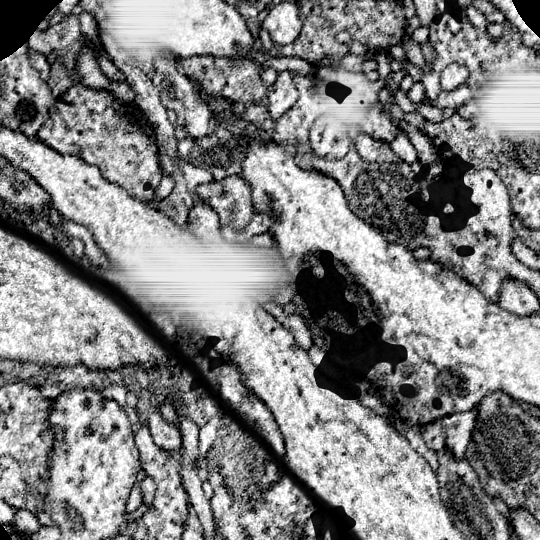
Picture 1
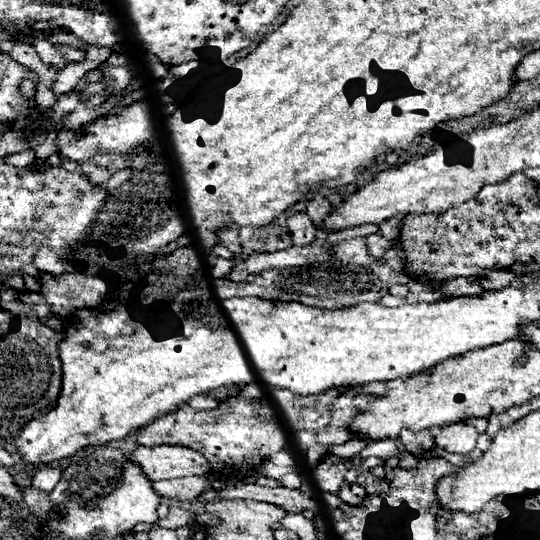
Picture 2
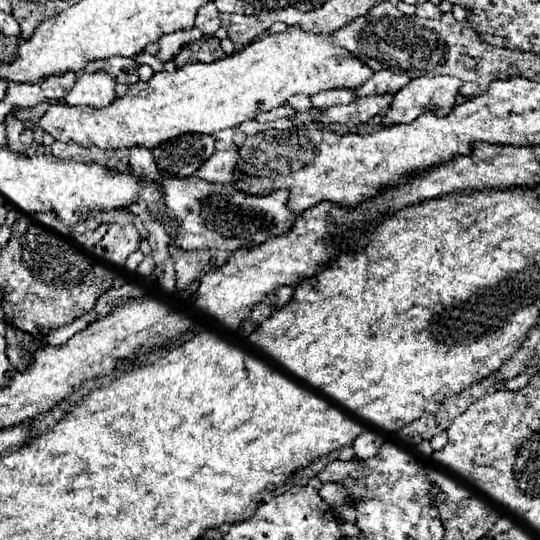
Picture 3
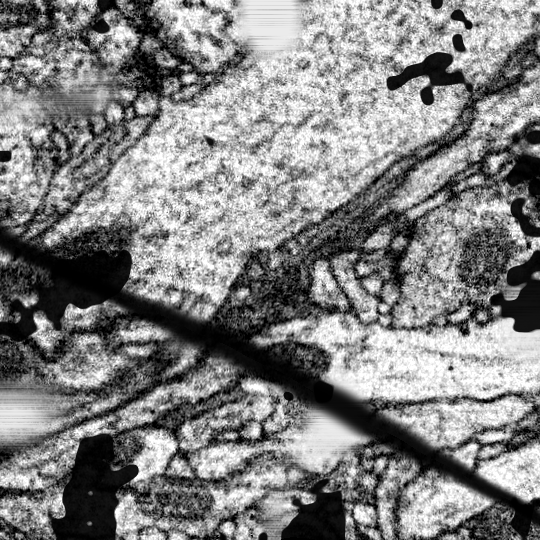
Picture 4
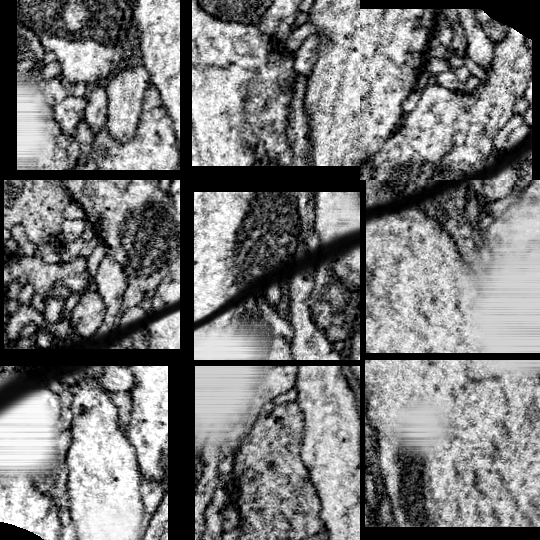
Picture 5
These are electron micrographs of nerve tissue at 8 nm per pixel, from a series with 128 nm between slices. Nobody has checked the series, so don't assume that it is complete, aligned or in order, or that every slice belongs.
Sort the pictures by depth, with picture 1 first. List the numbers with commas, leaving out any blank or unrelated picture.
1, 5, 2, 4, 3

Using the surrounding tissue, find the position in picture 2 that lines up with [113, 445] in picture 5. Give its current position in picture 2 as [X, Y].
[471, 366]

